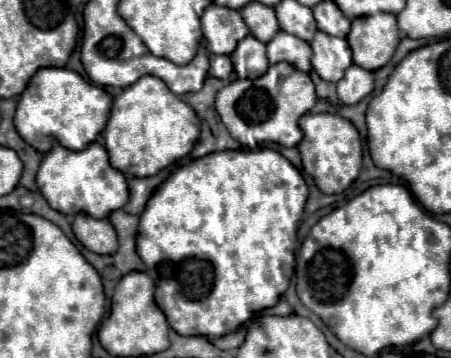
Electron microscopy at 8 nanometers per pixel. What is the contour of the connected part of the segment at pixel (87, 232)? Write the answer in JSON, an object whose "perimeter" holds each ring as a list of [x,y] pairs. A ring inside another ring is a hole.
{"perimeter":[[[77,214],[73,220],[75,238],[95,254],[115,254],[117,234],[109,220],[97,220],[89,214]]]}

